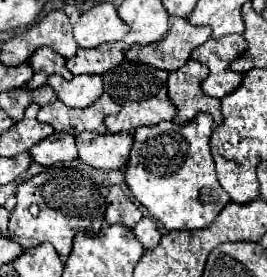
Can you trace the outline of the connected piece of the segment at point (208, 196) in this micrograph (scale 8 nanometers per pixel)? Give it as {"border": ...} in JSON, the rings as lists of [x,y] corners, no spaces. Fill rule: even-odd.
{"border":[[[200,113],[190,123],[178,125],[164,121],[134,131],[134,147],[126,167],[126,185],[132,195],[158,219],[166,229],[204,229],[230,201],[216,177],[210,155],[212,115]]]}

